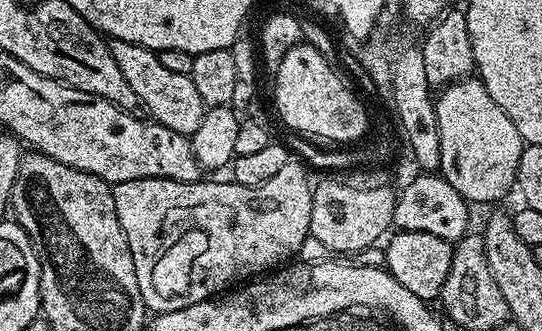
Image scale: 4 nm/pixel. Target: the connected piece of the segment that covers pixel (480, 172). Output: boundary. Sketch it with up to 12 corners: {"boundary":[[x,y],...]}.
{"boundary":[[480,78],[440,88],[440,174],[470,204],[514,190],[519,129]]}

